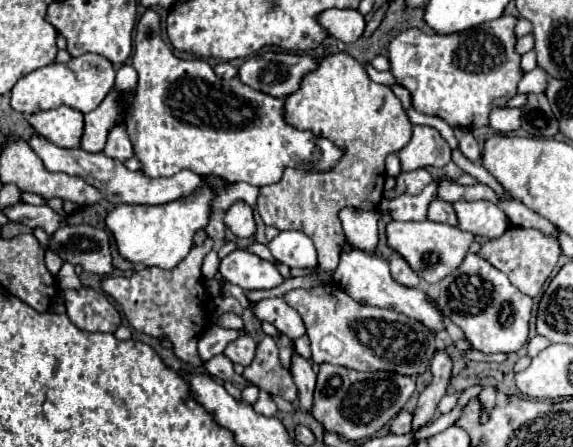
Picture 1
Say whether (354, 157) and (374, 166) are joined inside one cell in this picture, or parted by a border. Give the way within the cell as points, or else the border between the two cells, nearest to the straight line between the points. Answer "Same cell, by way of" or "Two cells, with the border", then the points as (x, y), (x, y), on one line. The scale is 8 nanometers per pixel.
Same cell, by way of (365, 155)

